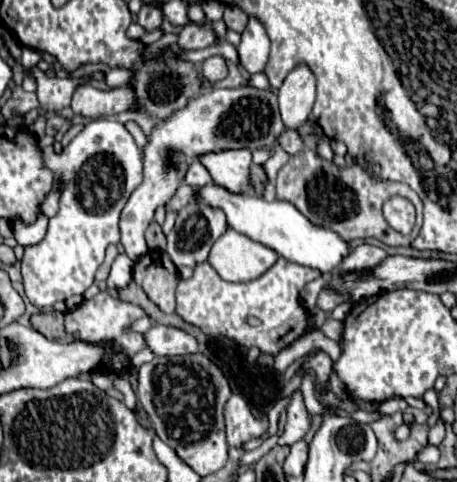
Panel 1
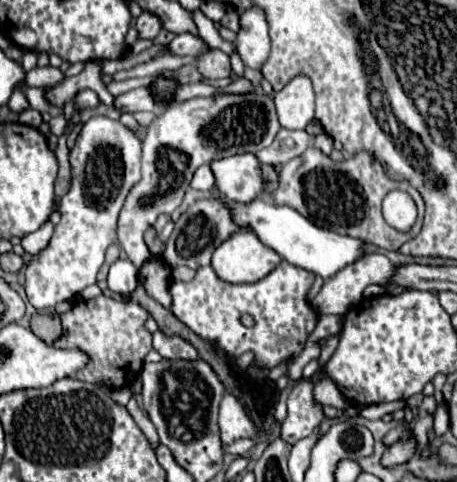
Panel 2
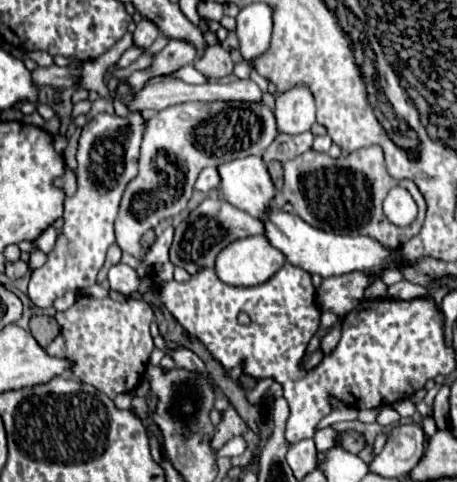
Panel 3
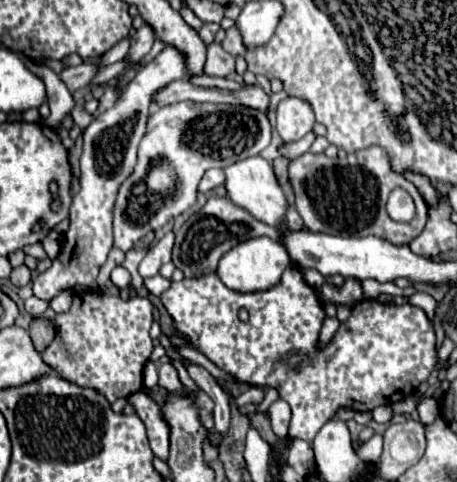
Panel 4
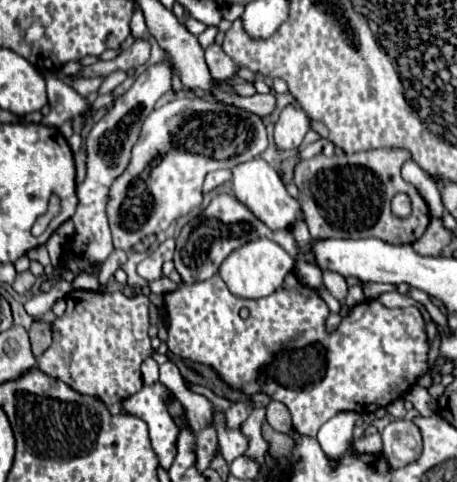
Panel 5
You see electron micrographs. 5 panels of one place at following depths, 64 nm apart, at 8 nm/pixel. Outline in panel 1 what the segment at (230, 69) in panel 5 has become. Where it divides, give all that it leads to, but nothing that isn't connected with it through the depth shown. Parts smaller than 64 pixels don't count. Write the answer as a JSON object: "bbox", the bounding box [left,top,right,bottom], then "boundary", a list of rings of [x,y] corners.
{"bbox":[202,56,228,82],"boundary":[[[210,56],[208,60],[202,62],[202,76],[210,82],[218,82],[222,78],[226,78],[228,68],[226,68],[226,60],[222,56]]]}

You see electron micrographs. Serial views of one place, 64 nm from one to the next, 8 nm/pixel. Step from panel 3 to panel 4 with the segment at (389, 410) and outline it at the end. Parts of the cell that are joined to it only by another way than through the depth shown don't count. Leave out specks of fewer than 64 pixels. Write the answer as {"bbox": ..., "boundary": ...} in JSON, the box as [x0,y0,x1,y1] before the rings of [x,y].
{"bbox":[372,405,394,423],"boundary":[[[391,405],[378,406],[372,411],[373,420],[378,423],[388,422],[394,415]]]}

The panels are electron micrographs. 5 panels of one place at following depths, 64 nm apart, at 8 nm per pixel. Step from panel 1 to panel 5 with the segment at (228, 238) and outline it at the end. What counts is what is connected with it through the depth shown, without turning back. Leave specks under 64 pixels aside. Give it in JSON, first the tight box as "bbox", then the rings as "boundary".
{"bbox":[220,238,296,298],"boundary":[[[258,238],[252,240],[240,248],[236,248],[220,266],[220,278],[226,282],[228,290],[234,296],[240,298],[262,298],[272,294],[276,288],[282,286],[284,276],[294,268],[296,260],[284,250],[280,248],[276,242],[268,240],[268,238]]]}

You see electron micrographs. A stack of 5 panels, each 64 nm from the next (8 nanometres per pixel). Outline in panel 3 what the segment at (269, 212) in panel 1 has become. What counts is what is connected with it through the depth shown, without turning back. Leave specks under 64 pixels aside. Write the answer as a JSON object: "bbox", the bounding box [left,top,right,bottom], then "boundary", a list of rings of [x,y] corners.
{"bbox":[264,210,402,278],"boundary":[[[274,210],[268,214],[268,220],[264,220],[264,236],[274,248],[278,248],[284,254],[284,258],[290,264],[310,274],[320,274],[322,278],[340,276],[340,274],[348,274],[354,270],[374,274],[386,268],[388,264],[394,266],[396,262],[392,260],[402,260],[400,250],[388,252],[386,248],[380,248],[376,240],[368,240],[368,236],[342,236],[334,232],[324,232],[304,222],[300,216],[292,212],[284,212],[284,210]]]}

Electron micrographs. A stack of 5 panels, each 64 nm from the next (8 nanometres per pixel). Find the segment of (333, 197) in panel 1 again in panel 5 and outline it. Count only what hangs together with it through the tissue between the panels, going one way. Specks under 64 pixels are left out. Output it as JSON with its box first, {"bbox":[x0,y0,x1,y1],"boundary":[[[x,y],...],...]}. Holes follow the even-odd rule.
{"bbox":[294,148,430,244],"boundary":[[[378,148],[332,158],[318,154],[310,160],[300,160],[294,168],[294,184],[298,186],[298,202],[312,238],[380,238],[390,244],[418,240],[430,222],[430,212],[418,190],[400,176],[400,168],[408,158],[404,150]],[[396,192],[410,196],[410,218],[402,220],[390,212],[390,200]]]}

